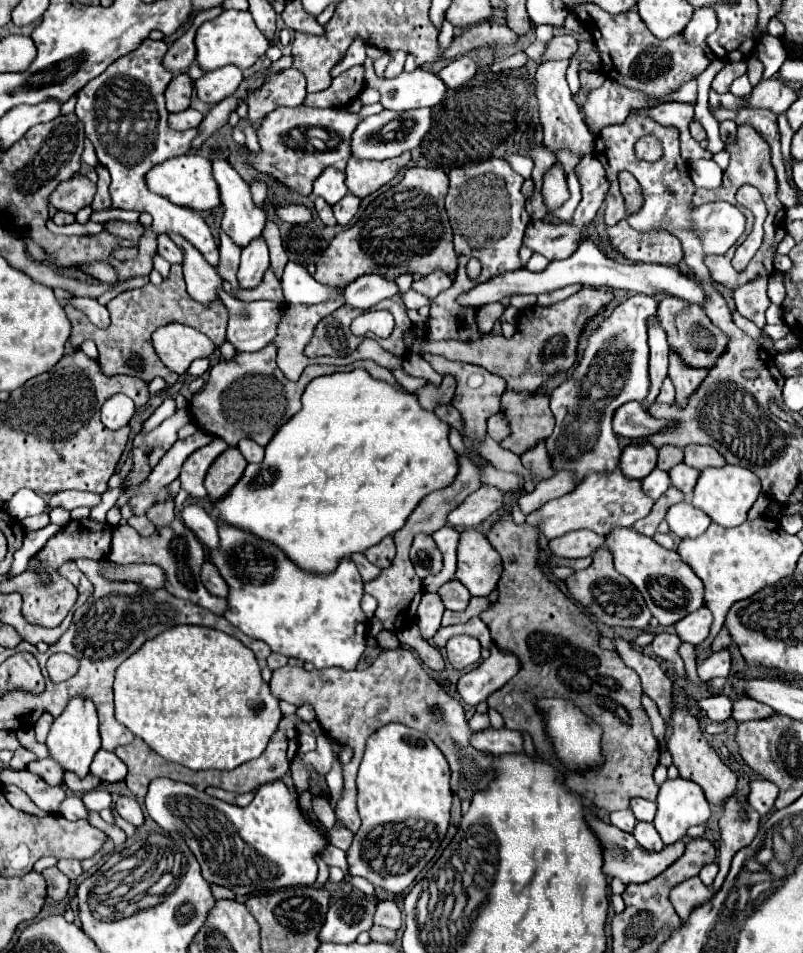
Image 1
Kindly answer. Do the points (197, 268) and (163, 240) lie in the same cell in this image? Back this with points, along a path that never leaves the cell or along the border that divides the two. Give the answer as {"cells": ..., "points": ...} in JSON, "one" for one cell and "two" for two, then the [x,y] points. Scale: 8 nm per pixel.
{"cells":"two","points":[[167,233],[168,237],[171,237],[172,241],[174,241],[174,243],[178,246],[178,249],[182,251],[183,266]]}

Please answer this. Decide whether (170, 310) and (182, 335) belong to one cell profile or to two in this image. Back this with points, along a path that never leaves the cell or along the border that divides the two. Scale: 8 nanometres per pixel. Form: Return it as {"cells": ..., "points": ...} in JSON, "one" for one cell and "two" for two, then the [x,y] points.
{"cells":"two","points":[[179,376],[162,363],[154,349],[152,335],[156,329],[174,323],[189,325],[204,333],[206,337],[209,337],[210,341],[217,348]]}

